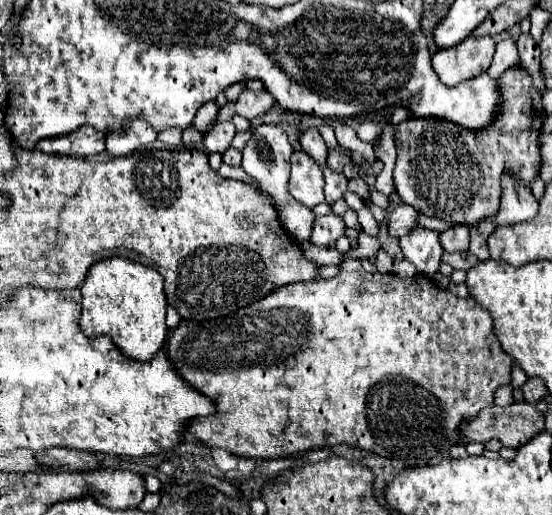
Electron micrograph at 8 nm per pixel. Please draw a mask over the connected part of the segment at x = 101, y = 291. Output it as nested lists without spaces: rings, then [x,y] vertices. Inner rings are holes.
[[[106,258],[96,262],[82,284],[82,318],[80,328],[86,336],[110,336],[112,342],[130,358],[146,362],[164,346],[166,326],[166,294],[164,280],[154,270],[128,258]]]

